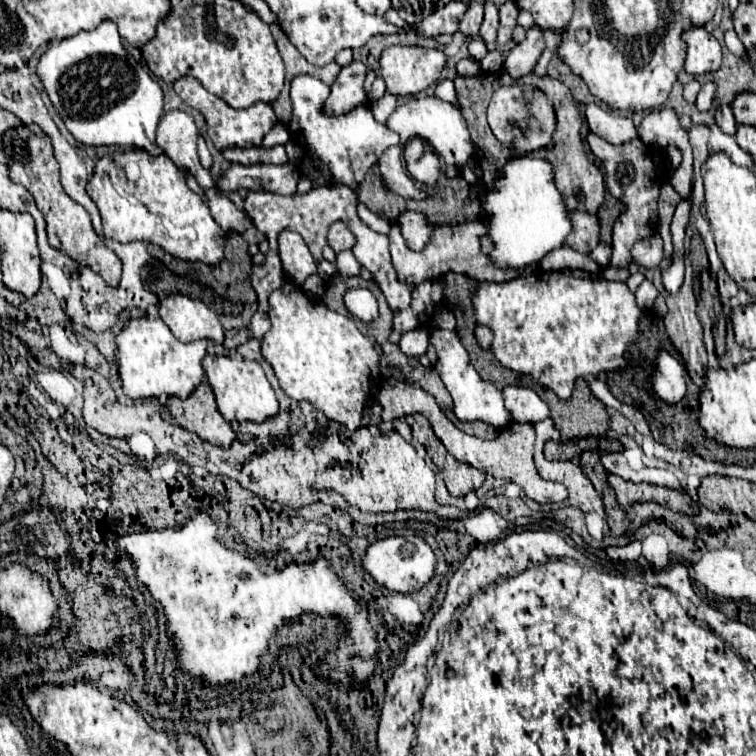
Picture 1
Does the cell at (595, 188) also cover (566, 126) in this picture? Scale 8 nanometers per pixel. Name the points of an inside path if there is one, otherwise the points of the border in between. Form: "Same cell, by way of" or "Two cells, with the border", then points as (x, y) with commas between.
Same cell, by way of (566, 140)

